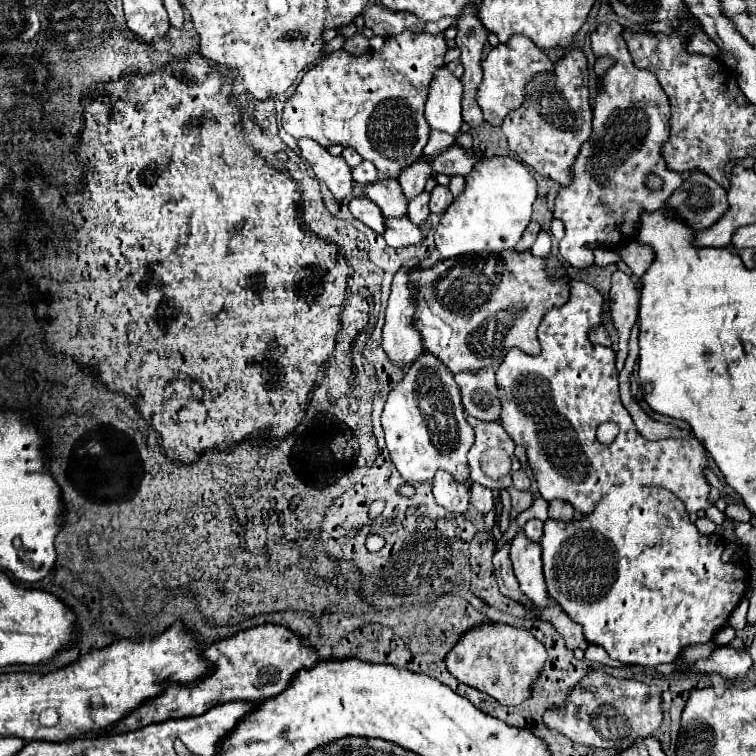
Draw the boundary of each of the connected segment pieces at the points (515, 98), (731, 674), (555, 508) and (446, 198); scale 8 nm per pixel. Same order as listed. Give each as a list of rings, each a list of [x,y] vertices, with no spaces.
[[[512,36],[506,44],[498,44],[490,50],[486,60],[482,62],[484,70],[484,82],[478,90],[478,104],[484,112],[484,120],[492,126],[500,126],[500,122],[506,118],[508,112],[516,110],[524,100],[524,86],[528,78],[532,78],[536,72],[552,70],[552,62],[546,58],[546,54],[536,48],[528,38],[524,36]]]
[[[718,646],[708,660],[696,662],[696,670],[702,674],[718,674],[722,678],[740,678],[752,666],[752,658],[746,650],[734,650],[732,646]]]
[[[552,500],[550,502],[550,518],[552,520],[572,522],[574,520],[574,508],[572,508],[572,504],[568,504],[564,500]]]
[[[436,184],[432,190],[432,198],[430,198],[430,212],[444,212],[450,204],[452,204],[452,192],[448,190],[448,186],[440,186]]]

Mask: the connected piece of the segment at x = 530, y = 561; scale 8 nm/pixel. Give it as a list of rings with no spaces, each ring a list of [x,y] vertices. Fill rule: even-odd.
[[[518,532],[512,540],[510,560],[514,564],[514,576],[520,584],[522,594],[538,608],[548,606],[546,582],[542,576],[542,556],[540,546],[536,542],[528,542],[524,532]]]

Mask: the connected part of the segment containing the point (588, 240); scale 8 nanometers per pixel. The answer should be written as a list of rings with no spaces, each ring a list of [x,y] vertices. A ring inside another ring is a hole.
[[[606,22],[590,36],[594,56],[612,58],[614,66],[606,70],[604,90],[594,100],[594,130],[576,158],[574,184],[560,188],[554,206],[554,218],[562,220],[566,228],[560,256],[580,270],[594,264],[594,254],[586,246],[614,248],[632,240],[640,210],[658,210],[682,184],[682,176],[666,168],[660,152],[670,138],[668,96],[652,72],[632,64],[622,32],[622,24]],[[650,174],[662,178],[660,190],[646,186]]]

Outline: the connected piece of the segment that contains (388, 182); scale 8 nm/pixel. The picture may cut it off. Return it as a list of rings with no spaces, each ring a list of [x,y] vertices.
[[[396,178],[378,180],[370,186],[366,186],[364,198],[374,202],[386,218],[390,218],[390,216],[394,218],[396,216],[396,202],[404,202],[404,198],[400,196],[400,184],[396,182]]]

